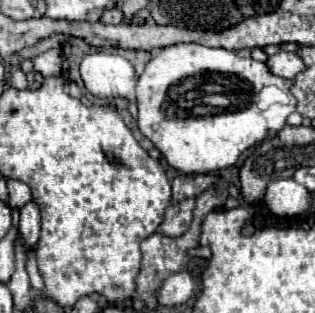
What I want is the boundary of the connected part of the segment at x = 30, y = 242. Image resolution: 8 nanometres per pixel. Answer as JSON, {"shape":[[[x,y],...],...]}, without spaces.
{"shape":[[[34,201],[26,203],[20,209],[20,219],[18,219],[18,233],[22,239],[22,247],[26,253],[36,247],[38,237],[40,237],[40,211]]]}

